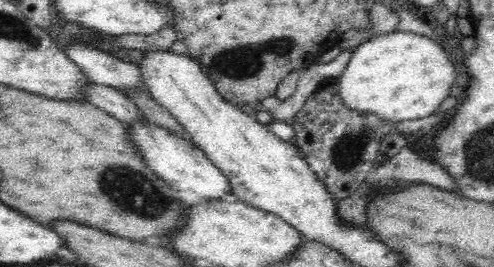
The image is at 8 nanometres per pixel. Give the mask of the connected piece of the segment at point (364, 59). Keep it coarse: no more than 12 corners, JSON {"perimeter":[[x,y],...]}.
{"perimeter":[[419,33],[371,35],[336,78],[347,110],[431,116],[453,64]]}

